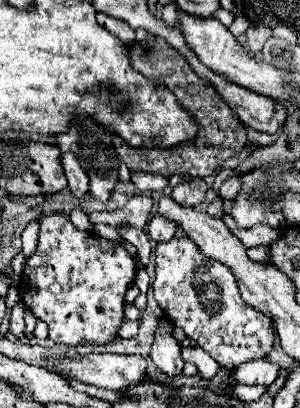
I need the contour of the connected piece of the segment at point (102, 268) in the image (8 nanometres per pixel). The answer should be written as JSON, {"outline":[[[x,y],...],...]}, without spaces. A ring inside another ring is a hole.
{"outline":[[[54,212],[40,218],[40,234],[38,248],[26,260],[22,280],[18,284],[20,298],[24,306],[40,320],[44,320],[50,328],[50,340],[66,346],[78,344],[114,344],[120,342],[120,326],[124,322],[124,306],[126,306],[126,290],[136,278],[136,266],[128,250],[120,242],[110,242],[94,232],[78,230],[68,216]]]}

